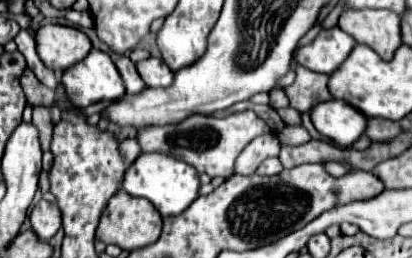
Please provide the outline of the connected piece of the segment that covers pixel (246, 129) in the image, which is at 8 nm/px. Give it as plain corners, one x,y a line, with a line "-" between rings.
252,109
232,113
228,117
216,119
206,115
192,115
186,117
178,125
150,125
142,127
138,131
138,143
144,153
156,151
164,155
172,155
176,159
182,159
184,163
192,165
196,171
206,173
208,177
224,177
228,179
234,169
236,157
242,153
242,149
256,137
268,135
272,129
264,119
260,119

